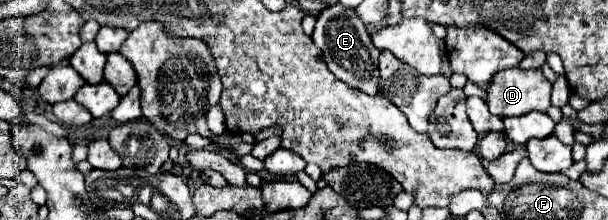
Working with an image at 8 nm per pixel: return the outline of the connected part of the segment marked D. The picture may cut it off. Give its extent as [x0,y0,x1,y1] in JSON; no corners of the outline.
[488,68,552,116]

